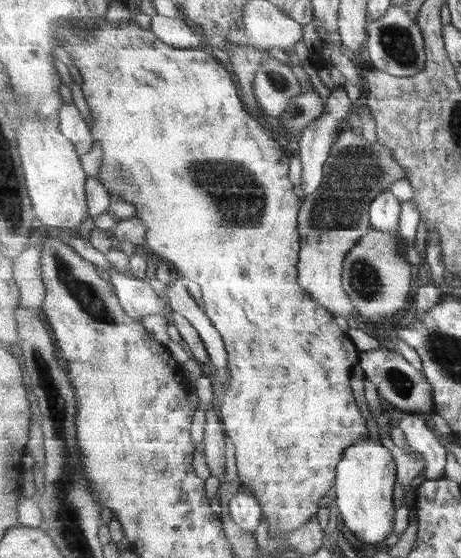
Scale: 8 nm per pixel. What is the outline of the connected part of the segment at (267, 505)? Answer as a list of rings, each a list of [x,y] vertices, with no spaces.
[[[135,17],[129,21],[122,20],[116,25],[108,23],[106,19],[100,19],[98,27],[94,29],[84,31],[84,29],[64,27],[58,31],[58,34],[60,34],[60,43],[64,43],[66,51],[72,57],[72,63],[82,73],[84,79],[83,94],[91,109],[91,135],[103,151],[97,178],[108,188],[113,202],[125,201],[135,207],[136,216],[148,228],[145,246],[149,251],[166,258],[177,268],[179,275],[200,286],[203,310],[223,335],[229,355],[231,378],[220,392],[222,394],[220,411],[225,432],[238,451],[239,481],[259,500],[269,537],[273,540],[284,539],[288,532],[304,527],[316,516],[320,509],[320,499],[328,496],[330,489],[332,491],[332,487],[336,485],[337,467],[343,458],[344,450],[359,439],[369,438],[368,433],[370,433],[366,427],[366,419],[360,407],[356,405],[350,389],[352,367],[359,363],[360,350],[353,344],[352,338],[348,337],[349,334],[340,329],[335,315],[313,299],[298,283],[301,253],[299,211],[303,199],[290,178],[292,156],[277,140],[272,139],[270,131],[264,129],[256,121],[255,116],[244,111],[243,95],[238,95],[238,89],[232,79],[234,73],[222,67],[218,59],[206,53],[206,50],[174,49],[171,45],[160,41],[151,30],[142,29]]]

